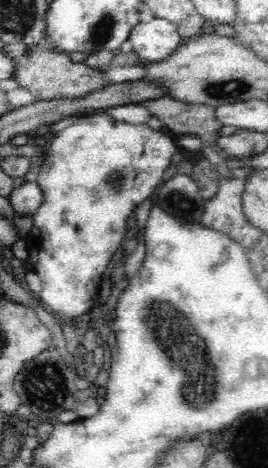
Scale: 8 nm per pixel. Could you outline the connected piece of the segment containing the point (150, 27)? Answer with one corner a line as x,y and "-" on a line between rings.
155,18
143,24
138,24
133,28
129,36
132,48
140,59
147,62
160,62
168,59
180,46
183,38
180,36
175,24
165,19

